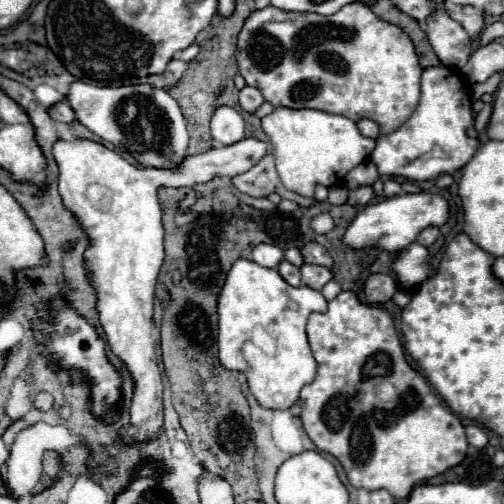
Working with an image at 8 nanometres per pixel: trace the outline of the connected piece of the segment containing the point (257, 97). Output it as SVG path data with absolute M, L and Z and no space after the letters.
M245 86L245 88L239 92L239 104L241 104L241 108L243 108L245 112L249 112L249 114L255 114L255 110L257 110L263 102L265 102L265 100L263 100L263 96L261 96L261 92L259 92L257 88Z

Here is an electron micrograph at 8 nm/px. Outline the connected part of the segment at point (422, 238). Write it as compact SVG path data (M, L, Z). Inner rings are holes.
M425 228L419 236L417 236L417 242L419 244L423 244L423 246L431 246L435 240L437 240L437 236L439 236L439 228Z

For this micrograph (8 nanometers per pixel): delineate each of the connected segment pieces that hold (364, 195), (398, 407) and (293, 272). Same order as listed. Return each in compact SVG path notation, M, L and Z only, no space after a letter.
M361 186L361 188L351 192L349 204L357 206L357 208L363 208L363 206L367 206L371 202L371 198L373 198L373 188L371 186Z
M341 292L329 302L327 312L309 316L307 336L319 366L315 380L301 390L301 422L317 450L341 462L355 488L383 488L395 498L407 498L415 484L457 466L465 458L469 444L463 424L443 406L429 382L409 366L393 318L385 308L363 304L353 292Z
M283 260L277 270L279 270L281 278L283 278L287 284L291 284L291 286L299 286L299 284L301 284L301 272L299 272L299 268L293 266L291 262Z

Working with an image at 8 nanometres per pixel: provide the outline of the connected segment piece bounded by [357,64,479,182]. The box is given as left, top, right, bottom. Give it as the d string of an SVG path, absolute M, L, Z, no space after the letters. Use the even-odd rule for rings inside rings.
M447 66L425 68L421 76L421 100L411 114L411 118L393 134L381 136L379 126L371 120L361 120L359 130L375 138L377 146L371 152L369 160L377 166L381 176L389 178L407 178L407 180L433 180L439 174L455 174L461 170L475 150L479 148L479 140L467 136L467 128L473 126L473 110L469 84L459 70Z

